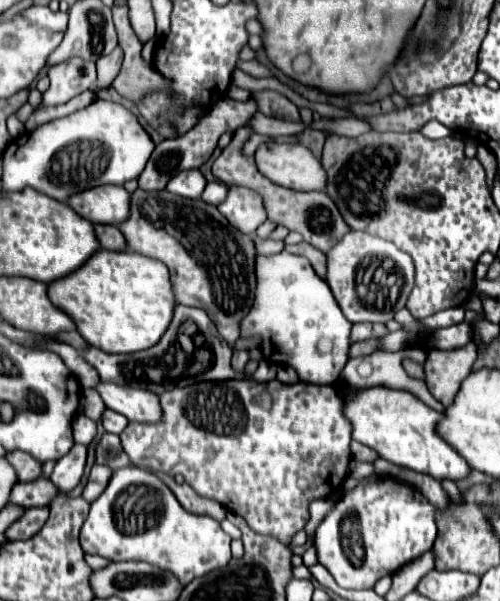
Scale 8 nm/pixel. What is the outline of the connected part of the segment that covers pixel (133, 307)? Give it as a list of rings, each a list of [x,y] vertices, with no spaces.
[[[99,250],[99,256],[83,264],[75,276],[51,284],[49,296],[75,320],[79,334],[91,346],[109,354],[133,354],[155,346],[167,332],[177,306],[171,272],[163,262],[111,250]]]

